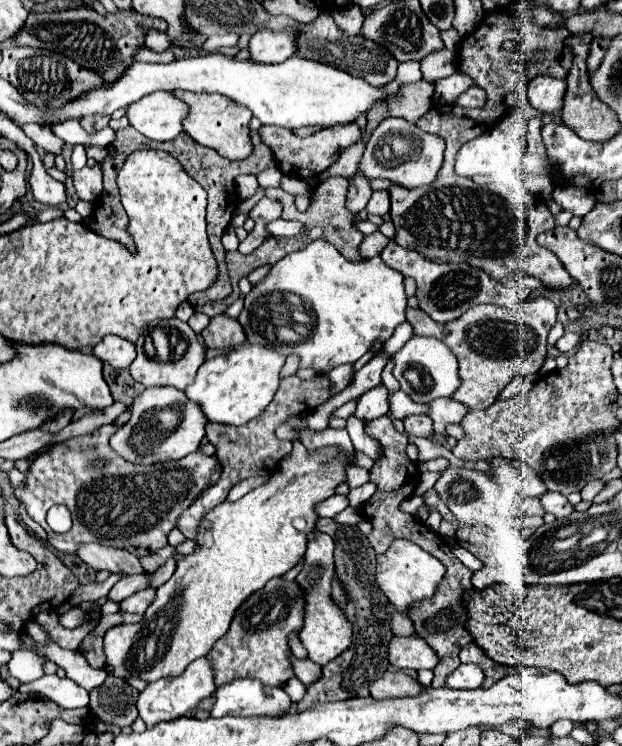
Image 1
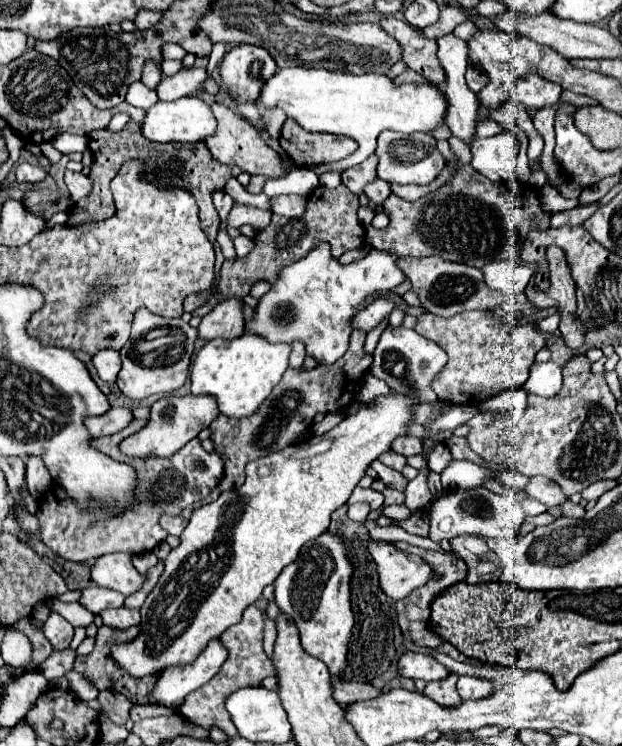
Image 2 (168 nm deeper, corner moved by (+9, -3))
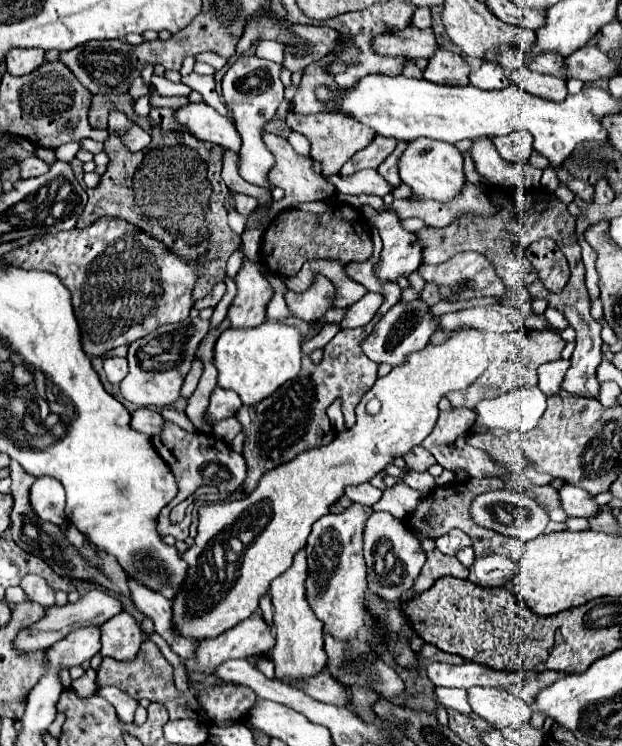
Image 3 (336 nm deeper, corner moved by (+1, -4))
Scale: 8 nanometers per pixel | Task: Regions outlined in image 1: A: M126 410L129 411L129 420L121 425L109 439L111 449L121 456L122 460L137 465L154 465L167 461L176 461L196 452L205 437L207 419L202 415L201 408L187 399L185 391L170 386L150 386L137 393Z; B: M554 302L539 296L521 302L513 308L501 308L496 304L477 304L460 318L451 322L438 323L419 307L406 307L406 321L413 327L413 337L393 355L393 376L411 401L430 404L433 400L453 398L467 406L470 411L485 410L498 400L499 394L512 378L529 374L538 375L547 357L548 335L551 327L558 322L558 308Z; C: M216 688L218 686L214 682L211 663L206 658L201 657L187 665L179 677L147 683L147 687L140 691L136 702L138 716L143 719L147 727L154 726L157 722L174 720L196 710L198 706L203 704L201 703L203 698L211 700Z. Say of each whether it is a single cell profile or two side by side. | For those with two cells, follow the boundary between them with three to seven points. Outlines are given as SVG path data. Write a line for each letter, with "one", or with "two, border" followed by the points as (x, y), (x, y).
A: one
B: two, border (413, 335), (436, 337), (457, 360), (457, 371), (461, 382), (452, 396)
C: one

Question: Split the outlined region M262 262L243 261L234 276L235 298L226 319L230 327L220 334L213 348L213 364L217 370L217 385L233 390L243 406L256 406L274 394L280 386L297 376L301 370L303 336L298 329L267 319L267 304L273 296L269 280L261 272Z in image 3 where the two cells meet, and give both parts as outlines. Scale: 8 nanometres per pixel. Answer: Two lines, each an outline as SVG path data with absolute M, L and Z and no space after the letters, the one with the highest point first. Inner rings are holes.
M243 261L243 264L240 265L240 270L234 276L233 280L237 291L226 314L226 319L229 320L231 328L254 328L268 320L266 308L273 296L273 291L269 280L261 272L261 263Z
M267 320L254 328L227 328L213 348L217 385L236 392L243 406L256 406L300 372L302 342L298 329L279 321Z

